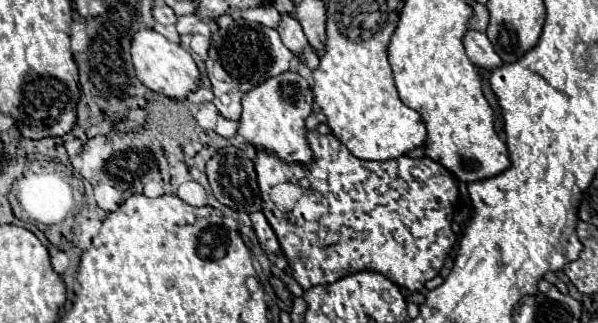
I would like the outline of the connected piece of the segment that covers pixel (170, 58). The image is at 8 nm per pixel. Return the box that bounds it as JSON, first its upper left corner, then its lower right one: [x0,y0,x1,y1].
[130,30,200,100]

